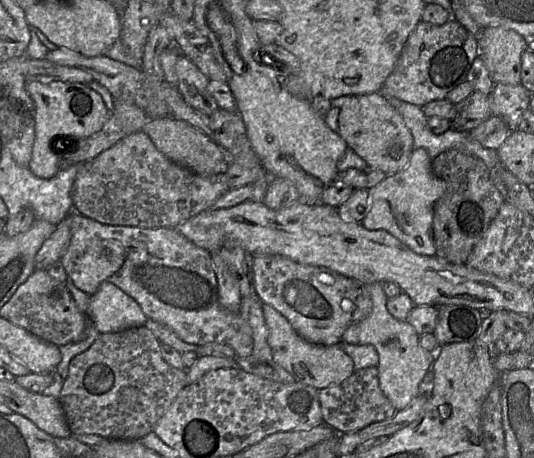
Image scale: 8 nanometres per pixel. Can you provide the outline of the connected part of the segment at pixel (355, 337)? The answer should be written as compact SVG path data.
M381 283L366 284L372 311L363 320L351 323L345 330L342 340L353 345L373 345L378 352L377 365L379 386L394 408L399 411L406 408L420 393L421 383L430 371L434 354L421 347L420 335L406 320L394 318L387 310L387 296Z

